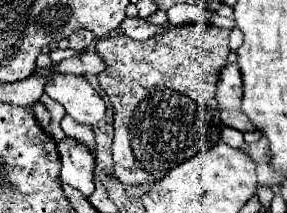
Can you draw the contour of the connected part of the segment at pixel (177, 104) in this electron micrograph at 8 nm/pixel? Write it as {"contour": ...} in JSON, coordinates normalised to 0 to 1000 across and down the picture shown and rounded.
{"contour":[[[645,113],[505,197],[449,188],[443,169],[352,178],[338,197],[338,254],[373,291],[366,338],[352,338],[338,366],[401,516],[394,789],[415,854],[456,873],[533,864],[561,845],[596,789],[763,676],[777,582],[756,526],[749,423],[763,329],[791,300],[798,254],[791,131],[756,131],[735,113]]]}

